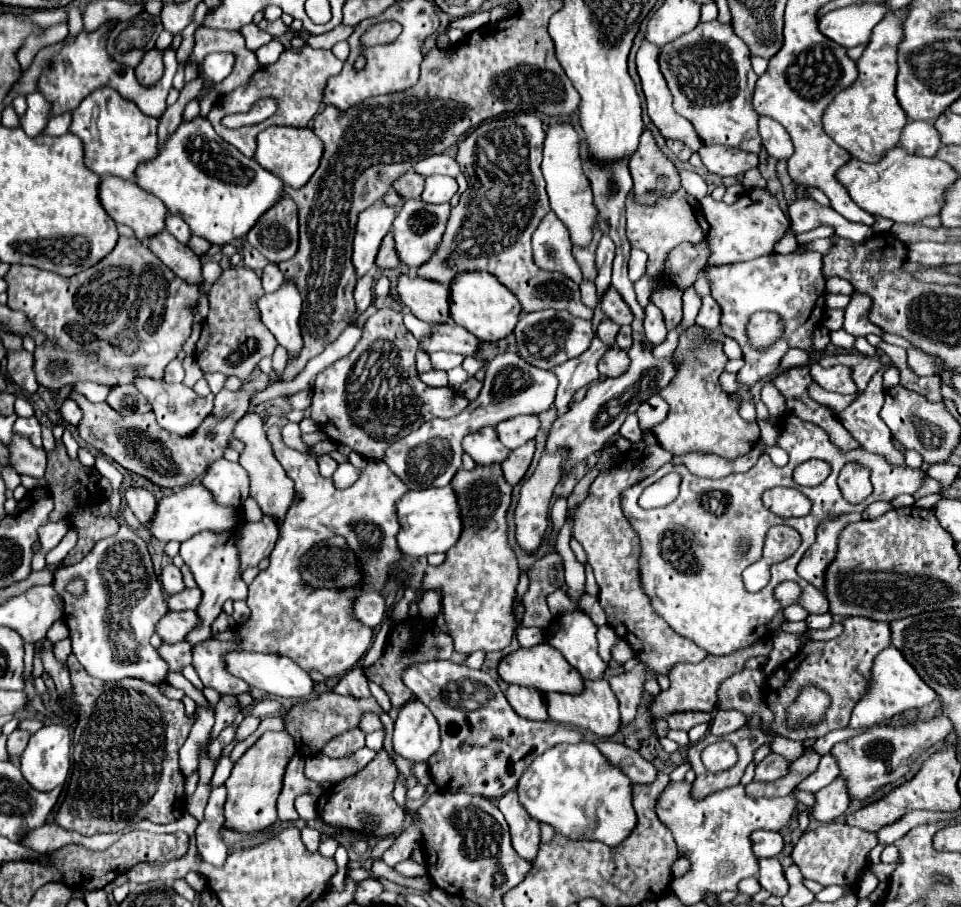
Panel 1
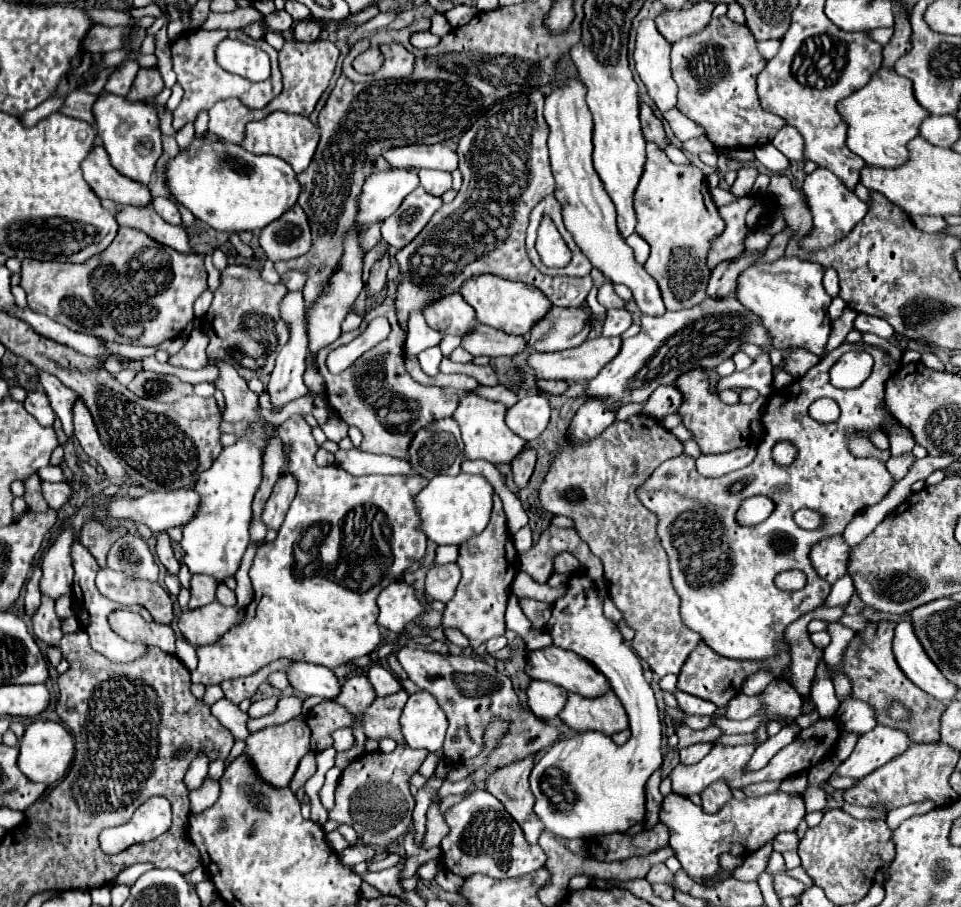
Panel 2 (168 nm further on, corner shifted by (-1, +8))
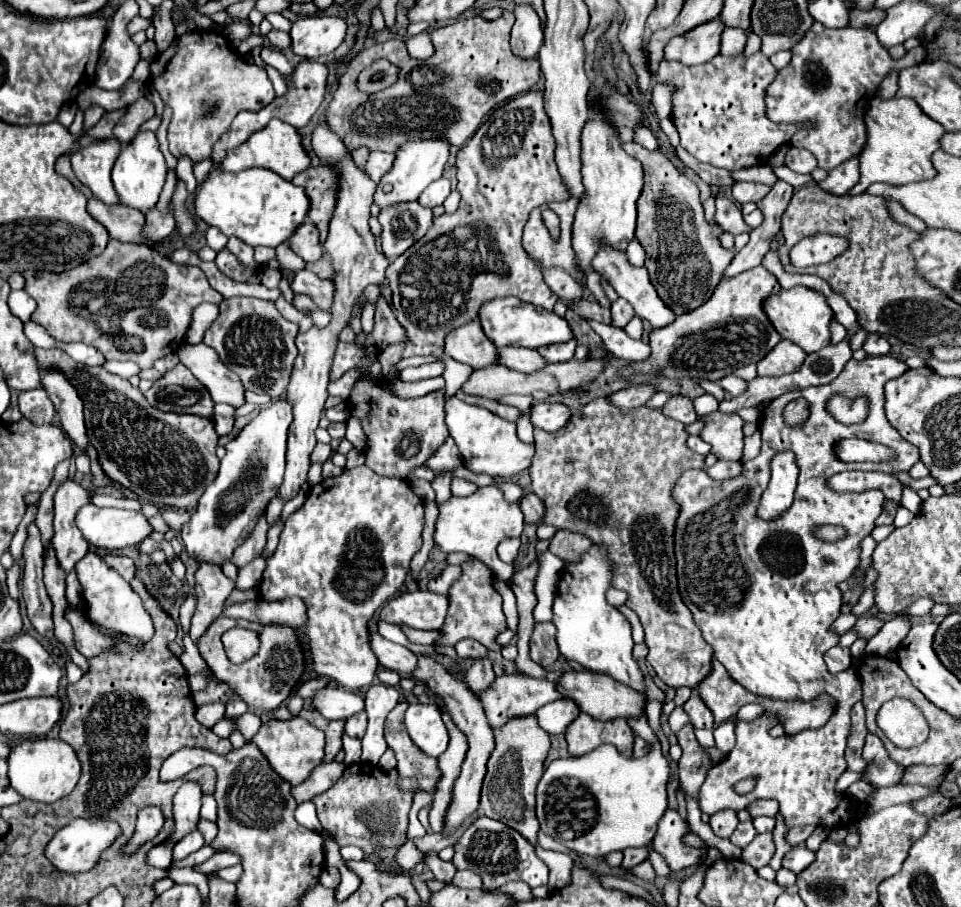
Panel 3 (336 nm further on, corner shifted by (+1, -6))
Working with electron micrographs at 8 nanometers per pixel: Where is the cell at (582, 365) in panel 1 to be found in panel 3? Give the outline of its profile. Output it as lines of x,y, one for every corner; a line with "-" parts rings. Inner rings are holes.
619,298
617,302
611,304
611,326
623,330
633,316
635,316
633,308
631,308
623,298

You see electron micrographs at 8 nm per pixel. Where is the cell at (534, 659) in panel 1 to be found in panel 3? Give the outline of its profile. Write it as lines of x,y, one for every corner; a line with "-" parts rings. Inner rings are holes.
565,672
557,680
557,692
561,692
565,698
571,698
581,712
597,718
597,720
613,720
613,718
629,718
637,716
643,710
643,696
635,694
635,690
629,690
627,686
621,686
617,680
607,678
605,674
595,672

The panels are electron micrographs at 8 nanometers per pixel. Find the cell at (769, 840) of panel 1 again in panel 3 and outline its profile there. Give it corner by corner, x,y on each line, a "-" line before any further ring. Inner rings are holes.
795,846
795,848
791,848
787,854
785,854
785,858
783,858
783,868
789,868
789,870
793,870
795,874
797,872
801,872
801,870
805,870
811,862
813,862
813,852
809,850
809,848
805,848
805,846

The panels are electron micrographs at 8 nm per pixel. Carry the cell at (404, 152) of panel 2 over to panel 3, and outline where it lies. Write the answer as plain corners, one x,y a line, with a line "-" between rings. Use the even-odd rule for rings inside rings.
371,152
369,162
365,166
365,172
367,172
369,178
379,182
379,178
391,170
393,162
395,162
395,154
393,152

